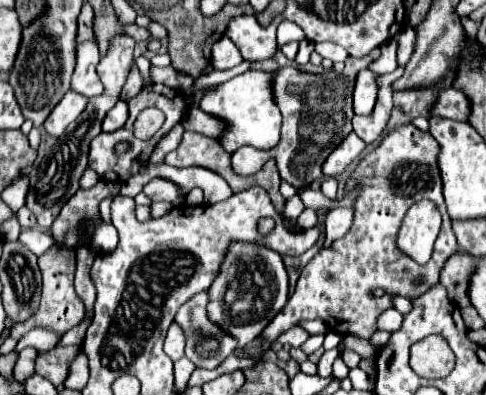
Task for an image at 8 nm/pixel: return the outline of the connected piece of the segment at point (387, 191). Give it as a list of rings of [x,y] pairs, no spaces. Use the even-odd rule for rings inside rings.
[[[412,124],[392,130],[382,144],[370,152],[352,178],[346,184],[346,190],[352,190],[362,182],[362,194],[354,204],[354,224],[350,232],[334,240],[330,248],[322,248],[302,270],[294,294],[288,298],[286,306],[272,318],[272,322],[262,330],[258,340],[262,340],[260,352],[266,354],[276,338],[298,326],[302,320],[324,320],[326,326],[338,334],[356,334],[370,338],[376,332],[376,316],[390,308],[390,294],[400,294],[406,298],[424,294],[434,282],[438,282],[440,270],[446,260],[458,252],[456,234],[452,230],[452,220],[446,212],[442,196],[442,176],[438,166],[438,142],[432,134],[418,130]],[[422,198],[436,202],[442,214],[442,230],[434,244],[432,258],[426,266],[418,266],[398,248],[398,232],[404,214],[408,208]],[[376,288],[384,288],[388,294],[378,298],[374,296]]]

